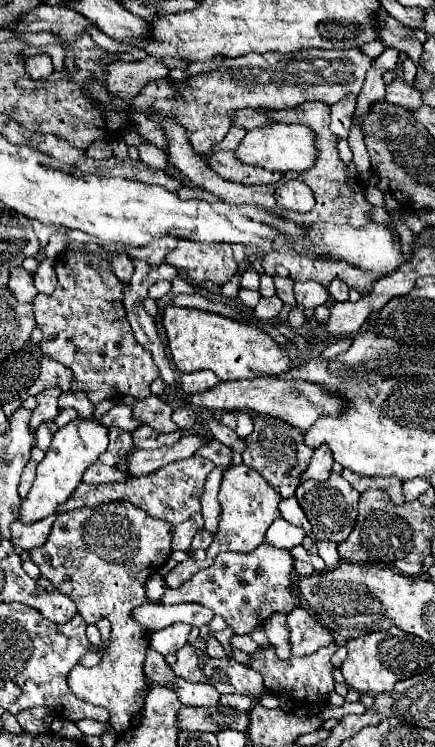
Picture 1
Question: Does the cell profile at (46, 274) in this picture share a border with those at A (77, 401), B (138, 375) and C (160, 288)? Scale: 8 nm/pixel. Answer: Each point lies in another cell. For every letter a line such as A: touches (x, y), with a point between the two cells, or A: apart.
A: apart
B: touches (56, 278)
C: apart

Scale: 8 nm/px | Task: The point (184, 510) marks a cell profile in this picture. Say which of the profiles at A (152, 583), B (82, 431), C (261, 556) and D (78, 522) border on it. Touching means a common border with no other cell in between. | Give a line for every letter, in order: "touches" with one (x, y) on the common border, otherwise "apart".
A: apart
B: touches (67, 498)
C: apart
D: touches (136, 506)

